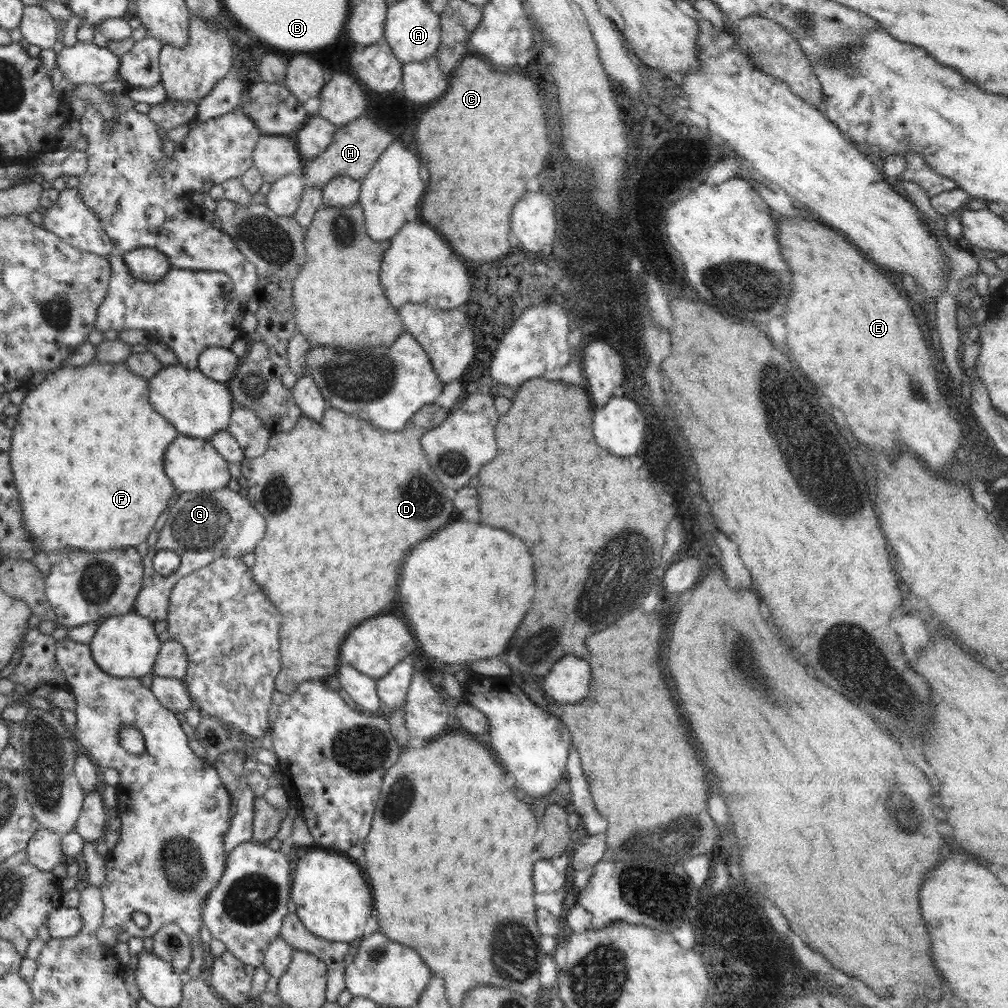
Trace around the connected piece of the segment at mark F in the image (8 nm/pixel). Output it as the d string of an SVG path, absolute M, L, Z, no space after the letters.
M93 361L84 366L62 366L52 370L46 378L26 394L19 405L20 411L15 416L16 425L12 429L12 446L10 446L10 465L12 475L18 489L20 504L22 504L22 517L24 528L31 534L33 542L37 545L38 552L45 552L54 557L64 548L75 546L88 552L108 552L117 548L138 546L147 542L148 535L153 531L155 524L162 513L168 510L168 500L178 492L164 471L164 454L166 448L178 436L179 432L159 412L156 412L148 398L149 379L134 374L125 361L107 362Z

